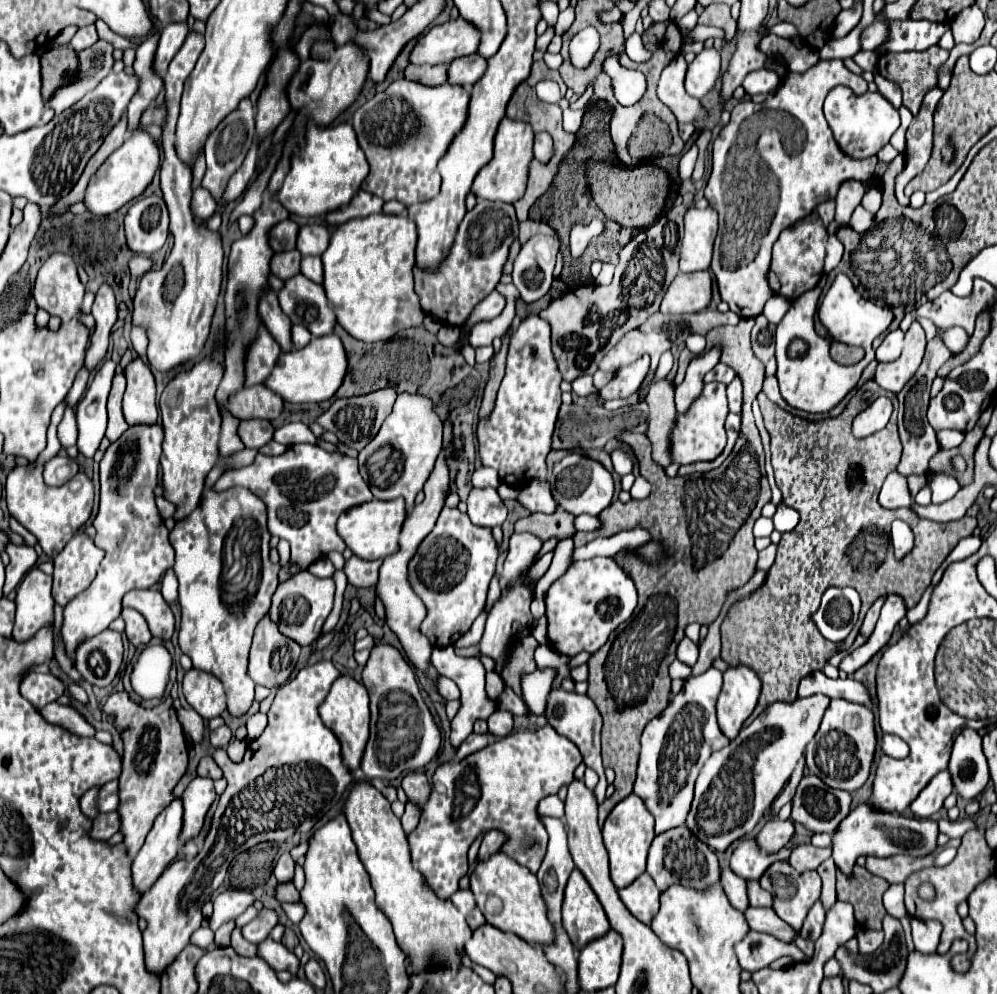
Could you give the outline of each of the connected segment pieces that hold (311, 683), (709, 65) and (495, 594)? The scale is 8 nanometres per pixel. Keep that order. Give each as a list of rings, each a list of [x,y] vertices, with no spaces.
[[[329,659],[303,667],[293,679],[277,689],[275,701],[267,713],[269,723],[265,731],[259,739],[249,741],[239,763],[233,763],[223,747],[213,751],[213,759],[227,779],[227,789],[219,797],[203,849],[187,863],[185,859],[175,859],[165,867],[161,877],[137,905],[137,915],[147,919],[147,929],[142,936],[149,971],[163,973],[189,943],[193,931],[201,927],[201,907],[223,883],[233,857],[263,841],[285,841],[305,821],[307,831],[311,831],[321,817],[341,803],[353,775],[345,771],[341,763],[341,745],[337,737],[319,717],[319,705],[339,677],[339,669]]]
[[[703,49],[693,63],[689,63],[685,89],[691,97],[703,99],[721,79],[721,57],[715,49]]]
[[[494,575],[494,577],[491,580],[491,583],[489,585],[489,591],[488,591],[487,601],[486,601],[486,605],[485,605],[485,611],[486,611],[487,615],[489,614],[494,603],[500,597],[500,594],[501,594],[501,587],[499,585],[499,580],[496,577],[496,575]]]

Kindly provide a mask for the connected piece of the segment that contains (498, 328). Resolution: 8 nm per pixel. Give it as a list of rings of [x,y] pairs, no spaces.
[[[497,317],[495,321],[482,321],[471,327],[469,343],[477,349],[483,345],[491,345],[495,337],[503,337],[509,329],[511,321],[507,317]]]

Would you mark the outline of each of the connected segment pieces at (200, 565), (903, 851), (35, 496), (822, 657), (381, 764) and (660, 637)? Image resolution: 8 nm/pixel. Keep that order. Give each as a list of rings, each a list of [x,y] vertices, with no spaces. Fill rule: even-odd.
[[[233,487],[221,493],[215,489],[205,489],[197,509],[185,519],[177,521],[169,535],[171,545],[175,547],[173,571],[179,579],[179,605],[183,613],[179,647],[185,655],[193,659],[195,669],[213,673],[221,679],[227,689],[227,709],[235,717],[247,713],[255,695],[255,683],[247,675],[247,657],[253,639],[253,627],[271,607],[271,597],[279,585],[279,573],[283,569],[287,569],[289,575],[299,573],[297,563],[271,563],[269,551],[263,551],[263,571],[257,591],[245,597],[245,601],[227,601],[227,597],[223,597],[221,587],[223,541],[233,523],[241,517],[253,519],[261,527],[261,543],[271,541],[265,503],[243,487]]]
[[[859,805],[845,817],[845,823],[835,833],[833,839],[833,861],[837,869],[845,875],[853,875],[853,865],[859,855],[875,855],[875,847],[889,847],[889,855],[911,855],[925,857],[937,849],[939,827],[935,819],[917,819],[905,815],[881,815],[873,811],[869,805]],[[871,851],[871,853],[869,853]]]
[[[33,461],[23,467],[17,465],[7,475],[5,493],[11,517],[15,517],[37,537],[39,545],[49,557],[57,557],[57,553],[61,553],[73,533],[89,519],[93,507],[93,483],[85,473],[75,475],[61,487],[47,487],[43,481],[43,461]]]
[[[871,381],[863,389],[887,395],[893,403],[889,425],[867,439],[855,439],[851,433],[851,421],[859,413],[859,395],[835,419],[807,421],[777,405],[773,407],[773,417],[765,419],[771,435],[771,463],[777,487],[783,493],[783,503],[797,509],[801,521],[791,533],[783,533],[765,585],[749,599],[737,601],[721,625],[723,661],[731,667],[747,665],[761,679],[757,711],[777,701],[793,703],[799,681],[823,669],[825,661],[839,651],[839,645],[827,641],[813,623],[813,613],[819,609],[821,595],[827,587],[857,587],[863,601],[863,615],[879,597],[891,593],[903,597],[907,609],[912,608],[957,541],[969,537],[977,527],[977,519],[973,517],[938,523],[920,518],[913,509],[889,511],[879,505],[879,489],[887,473],[895,471],[902,454],[897,427],[899,404],[891,391],[883,391]],[[895,519],[903,519],[911,526],[915,541],[913,553],[901,563],[893,557],[889,535]]]
[[[375,645],[363,669],[363,685],[371,697],[371,735],[361,761],[367,779],[395,779],[407,771],[423,769],[439,751],[441,733],[429,713],[413,667],[393,645]],[[405,705],[405,709],[395,709]]]
[[[623,433],[621,439],[631,445],[639,467],[641,475],[651,481],[653,491],[645,501],[629,501],[629,503],[615,503],[609,505],[599,513],[601,527],[589,533],[575,533],[573,541],[575,547],[587,545],[589,541],[597,537],[611,537],[619,531],[633,529],[633,527],[643,527],[649,529],[653,535],[653,541],[659,543],[669,543],[673,547],[671,553],[673,557],[669,563],[661,563],[657,567],[647,567],[643,565],[633,553],[617,553],[617,563],[629,573],[629,577],[635,581],[637,591],[639,591],[639,605],[637,613],[631,621],[627,621],[625,629],[627,631],[627,641],[621,649],[621,707],[615,703],[613,695],[609,693],[607,681],[605,681],[605,659],[609,655],[609,643],[601,647],[597,653],[591,655],[589,659],[589,691],[587,695],[593,699],[593,703],[599,707],[603,713],[603,731],[601,731],[601,745],[603,745],[603,767],[611,767],[615,771],[615,793],[605,799],[599,807],[599,823],[605,821],[605,817],[611,813],[611,809],[625,799],[627,795],[633,793],[633,781],[635,781],[635,771],[637,771],[637,761],[639,761],[639,739],[641,733],[653,717],[657,717],[669,703],[671,699],[671,677],[667,673],[669,669],[669,643],[679,643],[685,637],[685,627],[693,621],[697,623],[713,623],[727,599],[727,595],[739,587],[743,587],[757,571],[757,549],[755,549],[755,537],[753,537],[753,523],[761,517],[761,509],[765,503],[771,501],[771,489],[767,483],[765,467],[763,461],[757,461],[755,451],[749,449],[747,439],[741,435],[731,451],[731,455],[723,461],[721,467],[709,471],[709,473],[697,473],[693,477],[667,477],[665,469],[653,461],[651,457],[651,441],[647,435],[637,435],[637,433]]]

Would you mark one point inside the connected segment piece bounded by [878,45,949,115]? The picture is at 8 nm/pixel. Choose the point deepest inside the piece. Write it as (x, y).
(916, 72)

